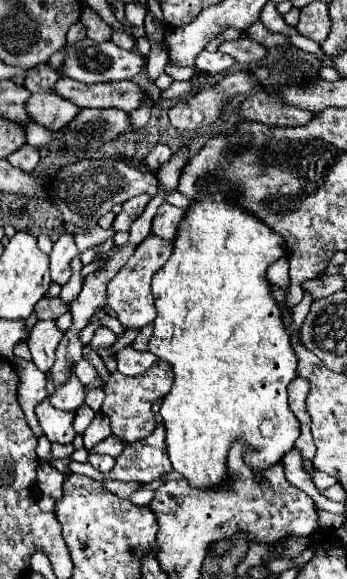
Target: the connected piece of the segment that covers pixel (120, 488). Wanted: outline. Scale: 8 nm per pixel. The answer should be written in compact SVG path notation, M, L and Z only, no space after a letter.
M105 480L104 486L120 498L128 498L143 487L143 484L136 482L122 482L117 480Z

